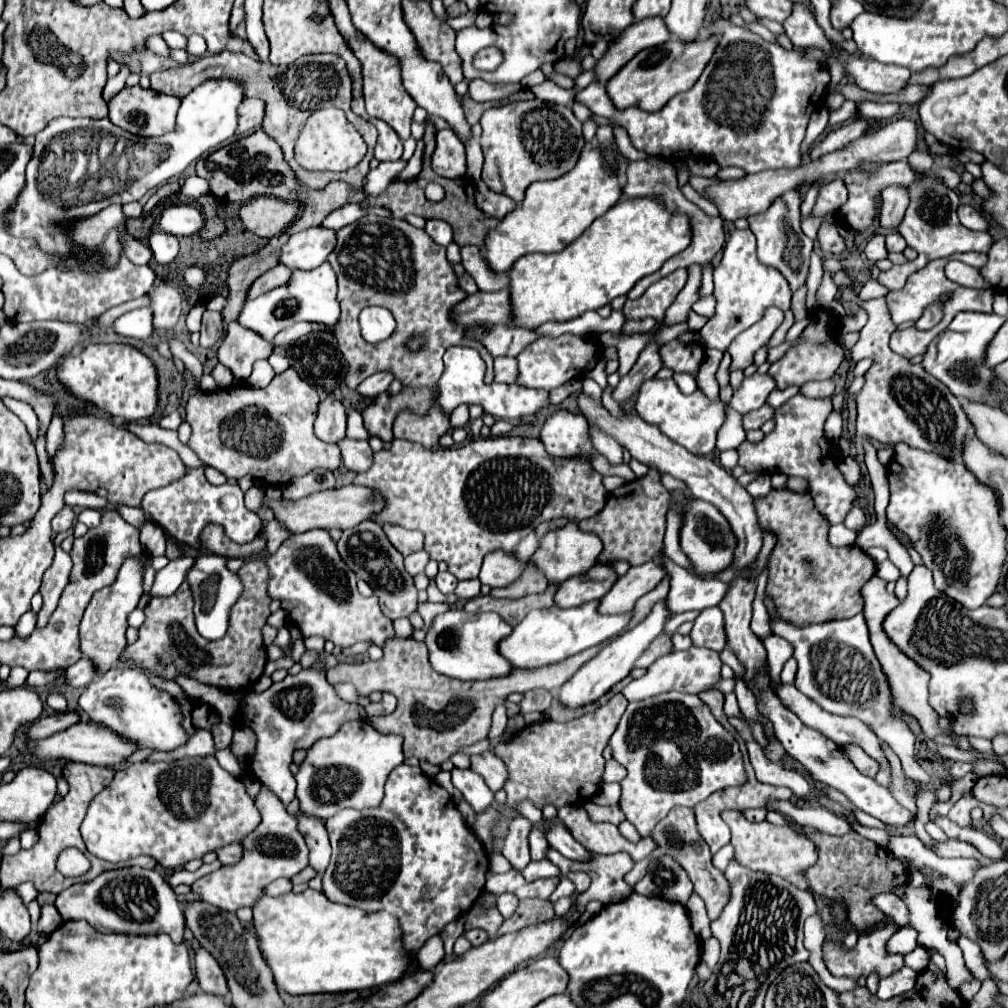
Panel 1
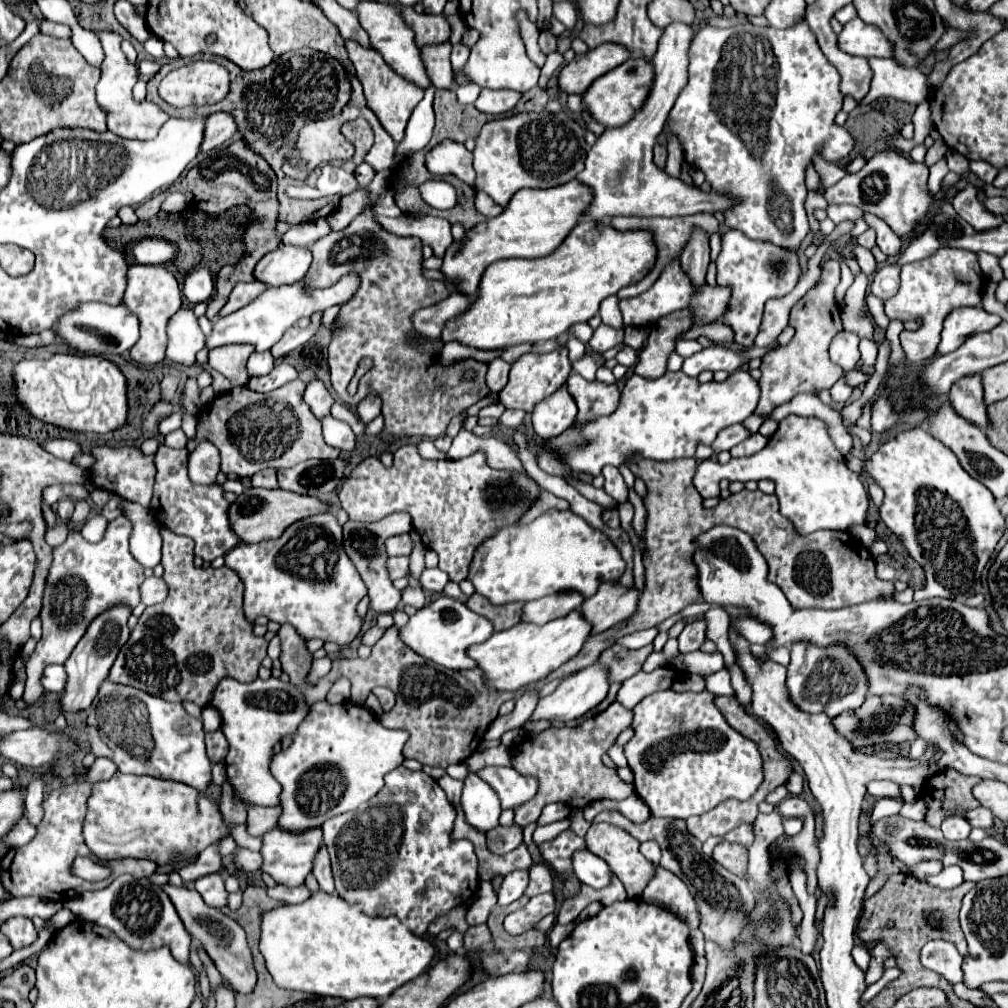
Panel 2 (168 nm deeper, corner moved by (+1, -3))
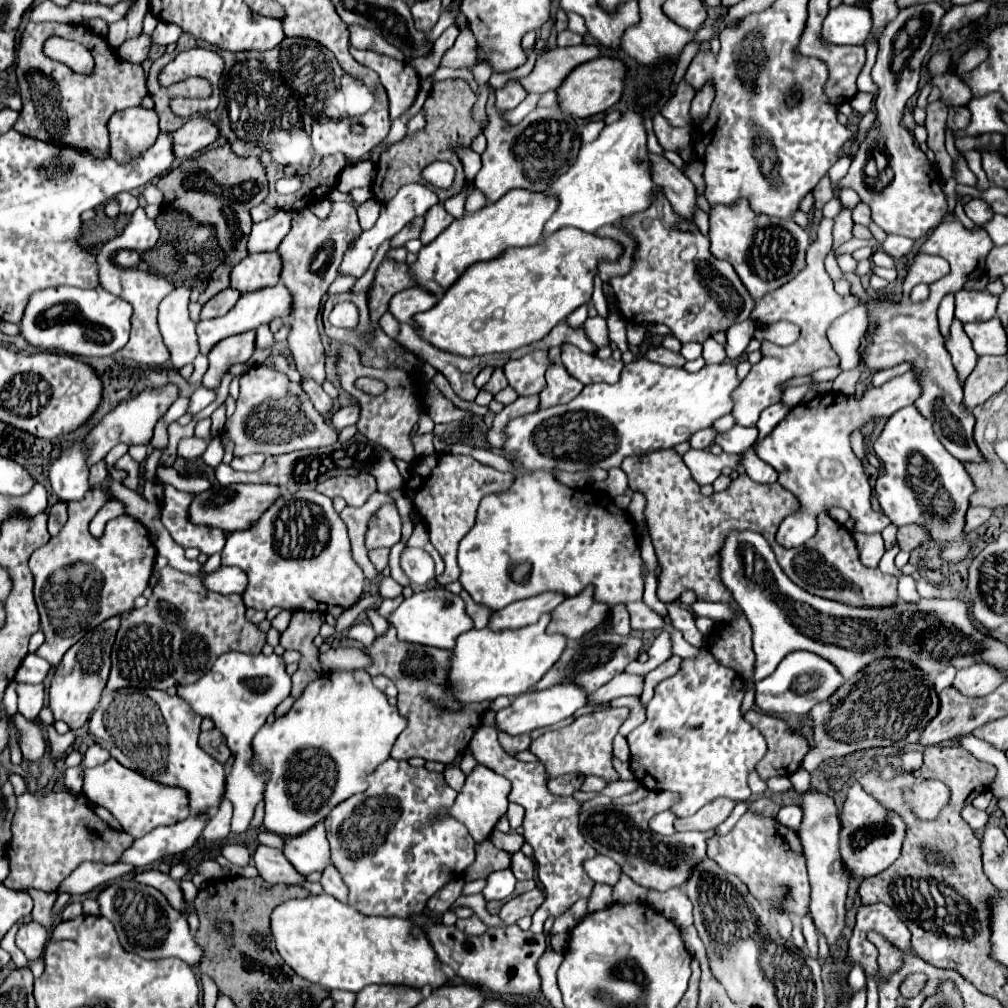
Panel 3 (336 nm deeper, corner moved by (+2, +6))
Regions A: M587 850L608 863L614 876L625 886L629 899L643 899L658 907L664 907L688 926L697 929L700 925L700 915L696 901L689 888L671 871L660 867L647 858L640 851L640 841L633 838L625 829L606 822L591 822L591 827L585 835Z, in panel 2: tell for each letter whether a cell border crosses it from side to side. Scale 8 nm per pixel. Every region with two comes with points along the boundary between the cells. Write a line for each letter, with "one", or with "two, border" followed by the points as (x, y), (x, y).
A: two, border (657, 865), (653, 876), (644, 886), (640, 897)

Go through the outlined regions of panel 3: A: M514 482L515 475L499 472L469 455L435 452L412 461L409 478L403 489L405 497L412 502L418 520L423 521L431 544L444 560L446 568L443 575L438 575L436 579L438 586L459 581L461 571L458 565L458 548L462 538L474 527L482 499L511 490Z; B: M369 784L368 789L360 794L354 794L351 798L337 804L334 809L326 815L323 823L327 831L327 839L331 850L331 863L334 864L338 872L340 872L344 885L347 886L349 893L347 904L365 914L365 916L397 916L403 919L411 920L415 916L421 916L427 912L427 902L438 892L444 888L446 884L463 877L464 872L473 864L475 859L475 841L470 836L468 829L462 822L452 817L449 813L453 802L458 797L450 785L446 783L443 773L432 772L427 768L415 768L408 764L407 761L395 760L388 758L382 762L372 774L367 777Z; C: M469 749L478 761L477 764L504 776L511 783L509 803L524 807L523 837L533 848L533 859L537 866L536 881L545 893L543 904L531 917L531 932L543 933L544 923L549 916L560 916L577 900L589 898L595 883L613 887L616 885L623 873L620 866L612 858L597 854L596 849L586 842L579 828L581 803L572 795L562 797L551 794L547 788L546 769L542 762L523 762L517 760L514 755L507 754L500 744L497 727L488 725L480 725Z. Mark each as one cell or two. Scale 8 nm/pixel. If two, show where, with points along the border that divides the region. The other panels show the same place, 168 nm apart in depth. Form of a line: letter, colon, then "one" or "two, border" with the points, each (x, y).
A: one
B: one
C: two, border (597, 854), (587, 858), (582, 863), (583, 870), (595, 882)

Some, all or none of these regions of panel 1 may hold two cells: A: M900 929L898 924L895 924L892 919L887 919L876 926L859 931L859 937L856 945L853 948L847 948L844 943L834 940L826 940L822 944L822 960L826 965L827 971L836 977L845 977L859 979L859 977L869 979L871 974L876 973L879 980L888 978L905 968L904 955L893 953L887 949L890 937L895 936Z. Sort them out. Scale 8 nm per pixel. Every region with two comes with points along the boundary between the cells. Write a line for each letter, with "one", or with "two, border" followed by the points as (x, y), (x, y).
A: one

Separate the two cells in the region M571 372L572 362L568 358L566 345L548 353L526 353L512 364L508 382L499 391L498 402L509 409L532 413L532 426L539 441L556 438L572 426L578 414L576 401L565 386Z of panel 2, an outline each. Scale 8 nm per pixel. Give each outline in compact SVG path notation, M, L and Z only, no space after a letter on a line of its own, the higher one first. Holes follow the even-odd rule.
M562 345L561 348L548 353L526 353L512 364L508 382L499 391L498 402L503 403L509 409L532 413L536 403L540 403L545 397L552 395L556 389L565 385L565 381L569 378L571 372L572 362L568 358L566 345Z
M566 386L545 397L532 411L532 426L539 441L556 438L576 421L578 408Z

